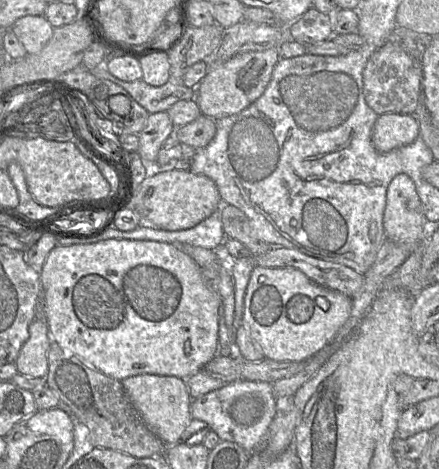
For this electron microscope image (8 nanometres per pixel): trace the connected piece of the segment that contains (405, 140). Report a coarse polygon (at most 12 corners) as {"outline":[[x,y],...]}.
{"outline":[[379,115],[372,144],[389,152],[412,143],[414,115]]}

